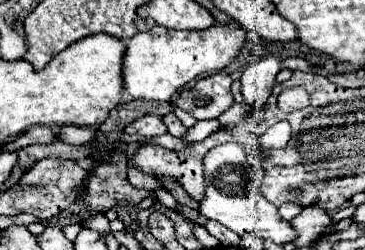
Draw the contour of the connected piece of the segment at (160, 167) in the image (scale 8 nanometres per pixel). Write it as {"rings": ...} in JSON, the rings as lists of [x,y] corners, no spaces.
{"rings":[[[213,135],[189,145],[183,151],[169,151],[157,145],[139,147],[133,163],[147,175],[169,175],[197,201],[203,197],[203,157],[213,147]]]}

